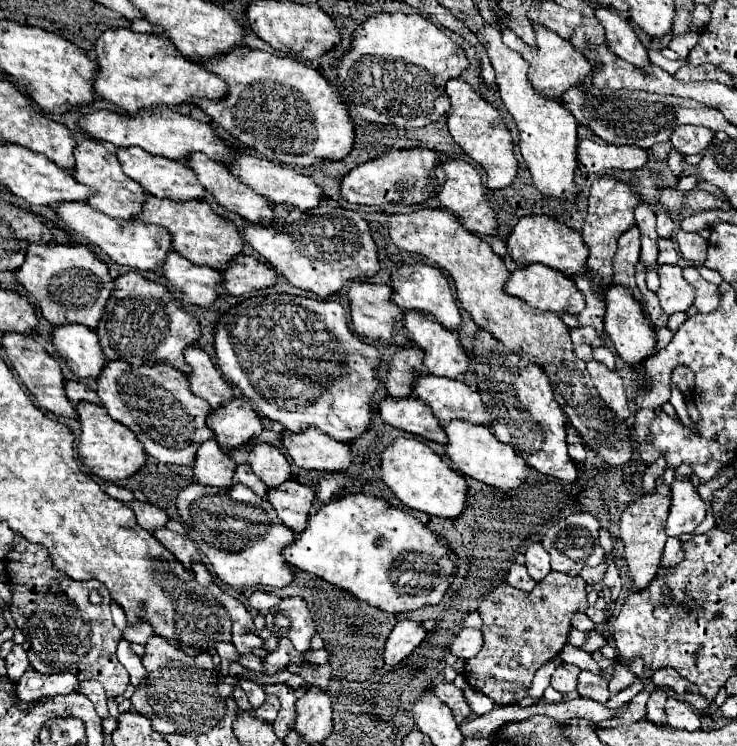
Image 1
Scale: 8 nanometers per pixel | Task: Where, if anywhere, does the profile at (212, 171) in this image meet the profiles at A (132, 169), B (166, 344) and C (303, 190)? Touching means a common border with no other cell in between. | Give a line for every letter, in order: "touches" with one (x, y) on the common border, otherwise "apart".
A: touches (196, 177)
B: apart
C: touches (248, 185)

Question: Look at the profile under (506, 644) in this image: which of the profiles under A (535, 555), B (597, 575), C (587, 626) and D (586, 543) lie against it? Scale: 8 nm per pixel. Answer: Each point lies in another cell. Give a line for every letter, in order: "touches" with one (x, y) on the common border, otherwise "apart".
A: touches (543, 577)
B: touches (583, 579)
C: touches (572, 616)
D: touches (565, 573)

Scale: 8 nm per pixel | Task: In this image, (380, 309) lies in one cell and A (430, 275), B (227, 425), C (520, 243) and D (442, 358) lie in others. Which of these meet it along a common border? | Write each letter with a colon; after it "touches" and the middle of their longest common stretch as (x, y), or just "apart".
A: touches (394, 301)
B: apart
C: apart
D: touches (405, 328)

